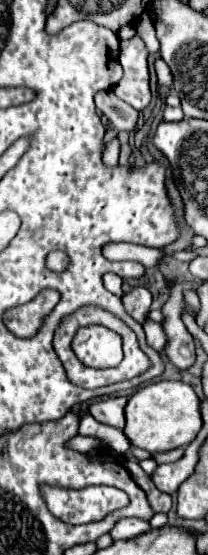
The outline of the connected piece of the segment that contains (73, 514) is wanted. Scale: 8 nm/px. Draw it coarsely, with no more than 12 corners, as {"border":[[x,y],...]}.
{"border":[[44,486],[48,510],[86,524],[128,504],[114,486]]}

